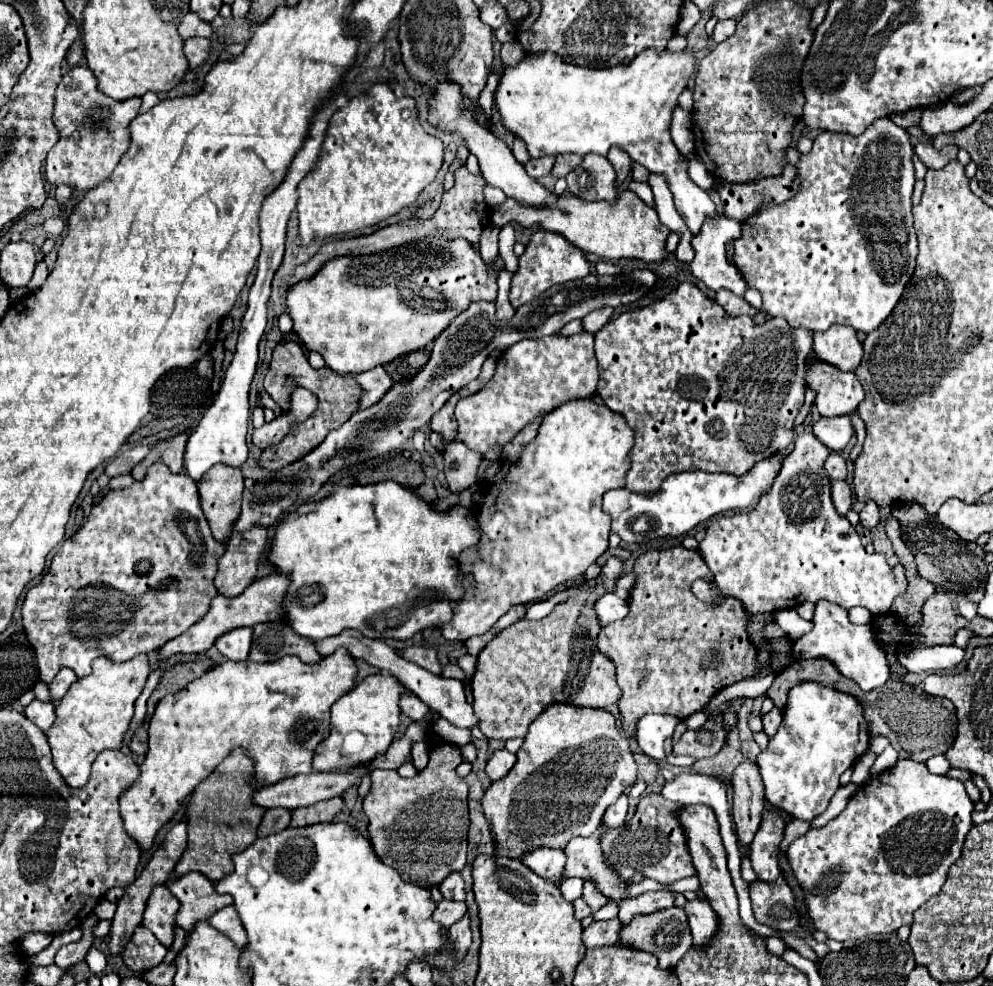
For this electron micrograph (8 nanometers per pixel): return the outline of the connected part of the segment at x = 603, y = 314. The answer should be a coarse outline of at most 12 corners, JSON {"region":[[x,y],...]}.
{"region":[[612,308],[590,312],[584,330],[598,332],[612,315]]}

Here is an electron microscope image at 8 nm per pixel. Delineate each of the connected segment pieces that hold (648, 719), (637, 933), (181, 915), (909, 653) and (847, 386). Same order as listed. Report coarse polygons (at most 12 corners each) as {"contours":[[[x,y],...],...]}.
{"contours":[[[646,714],[636,722],[638,748],[664,762],[664,740],[678,718]],[[678,906],[634,916],[620,928],[624,946],[676,968],[692,948]],[[198,872],[170,874],[166,886],[180,902],[176,924],[192,930],[232,904]],[[958,646],[906,648],[898,662],[908,672],[952,668],[964,658]],[[810,354],[806,386],[822,416],[844,416],[864,400],[854,372]]]}

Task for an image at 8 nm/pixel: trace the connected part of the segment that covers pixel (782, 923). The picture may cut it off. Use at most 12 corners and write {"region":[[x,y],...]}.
{"region":[[782,876],[752,882],[758,924],[792,930],[798,924],[794,896]]}

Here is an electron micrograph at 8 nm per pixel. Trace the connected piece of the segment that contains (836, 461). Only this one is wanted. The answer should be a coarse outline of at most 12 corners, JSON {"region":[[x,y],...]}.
{"region":[[830,452],[824,468],[830,480],[844,480],[846,460]]}

